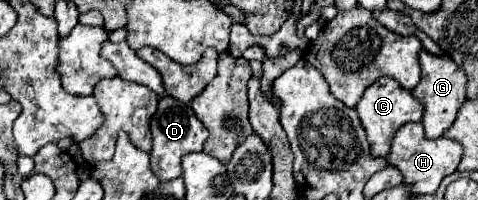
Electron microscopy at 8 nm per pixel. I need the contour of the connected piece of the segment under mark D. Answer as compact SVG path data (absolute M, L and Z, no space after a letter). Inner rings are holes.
M162 97L158 103L158 111L152 115L150 121L150 131L152 131L152 151L150 151L150 167L154 175L160 181L170 181L182 175L180 159L186 153L202 151L204 141L208 137L208 131L200 123L200 119L194 115L190 105L184 105L172 97Z

